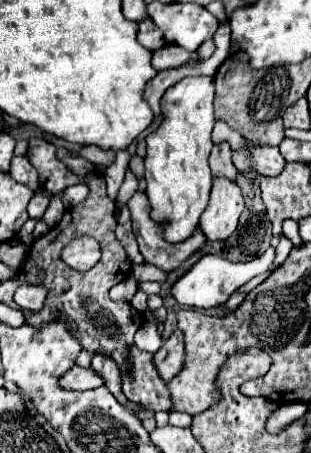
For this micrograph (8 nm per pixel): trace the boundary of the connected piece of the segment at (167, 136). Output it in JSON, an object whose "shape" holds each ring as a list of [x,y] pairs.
{"shape":[[[187,76],[161,96],[163,120],[155,132],[147,136],[145,180],[147,196],[151,202],[151,216],[165,222],[165,240],[181,242],[193,234],[199,216],[209,202],[211,170],[207,164],[213,148],[211,130],[213,116],[213,80],[209,76]]]}

